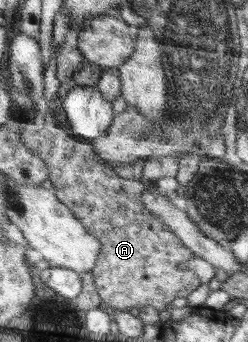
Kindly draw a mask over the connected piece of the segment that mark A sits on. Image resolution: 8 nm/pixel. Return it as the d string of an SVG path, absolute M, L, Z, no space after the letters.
M44 106L39 108L32 122L22 122L22 127L23 143L48 167L48 179L54 184L52 192L101 241L101 251L97 254L96 264L91 270L101 300L118 311L148 306L162 311L175 298L187 297L201 285L200 277L193 269L188 268L188 262L194 256L192 249L186 248L180 237L159 218L152 217L146 204L141 201L141 194L148 187L156 188L153 182L118 176L110 165L105 165L99 159L92 144L82 142L77 136L72 136L59 127L52 113Z

